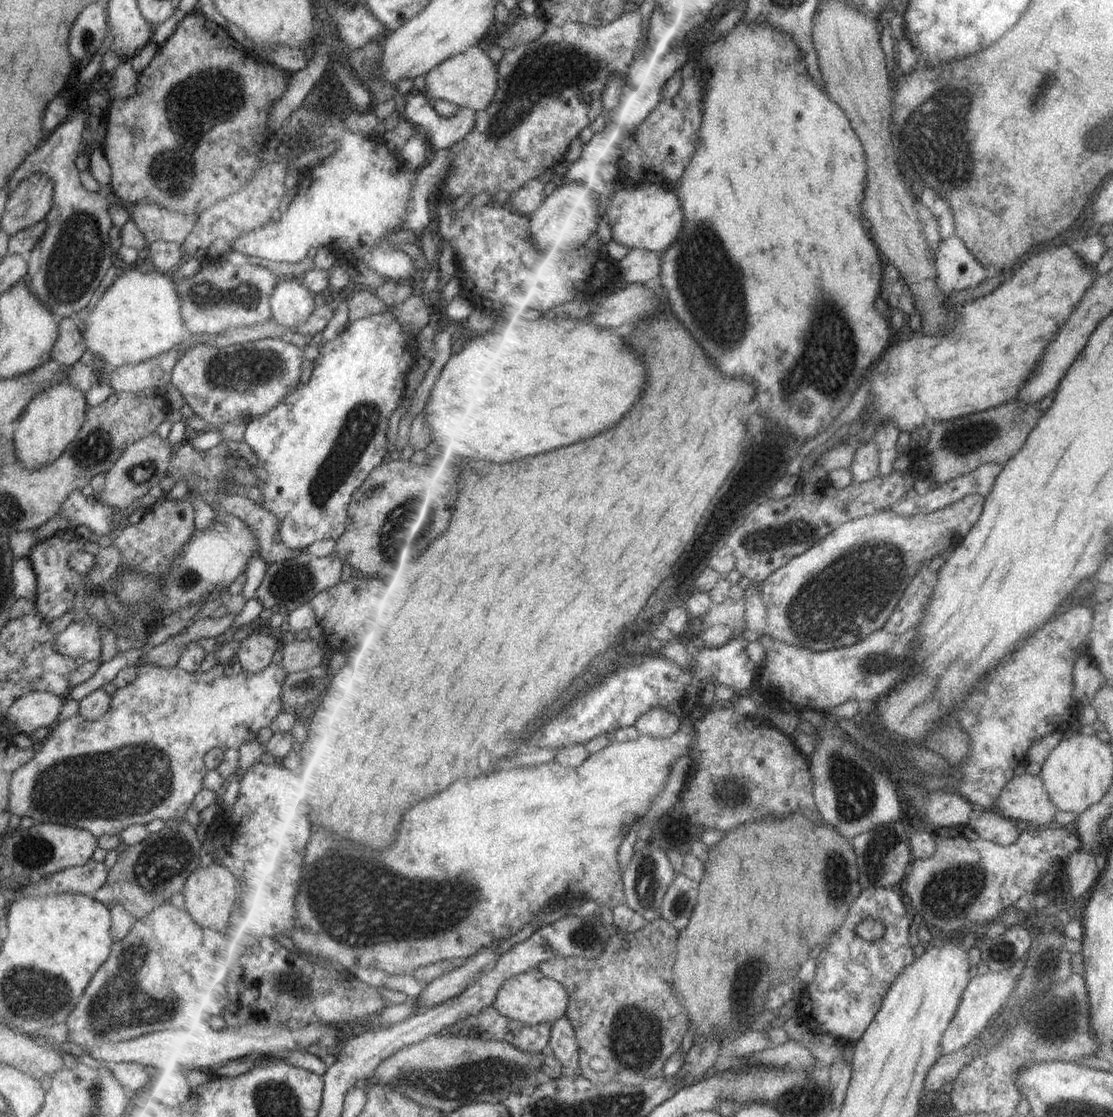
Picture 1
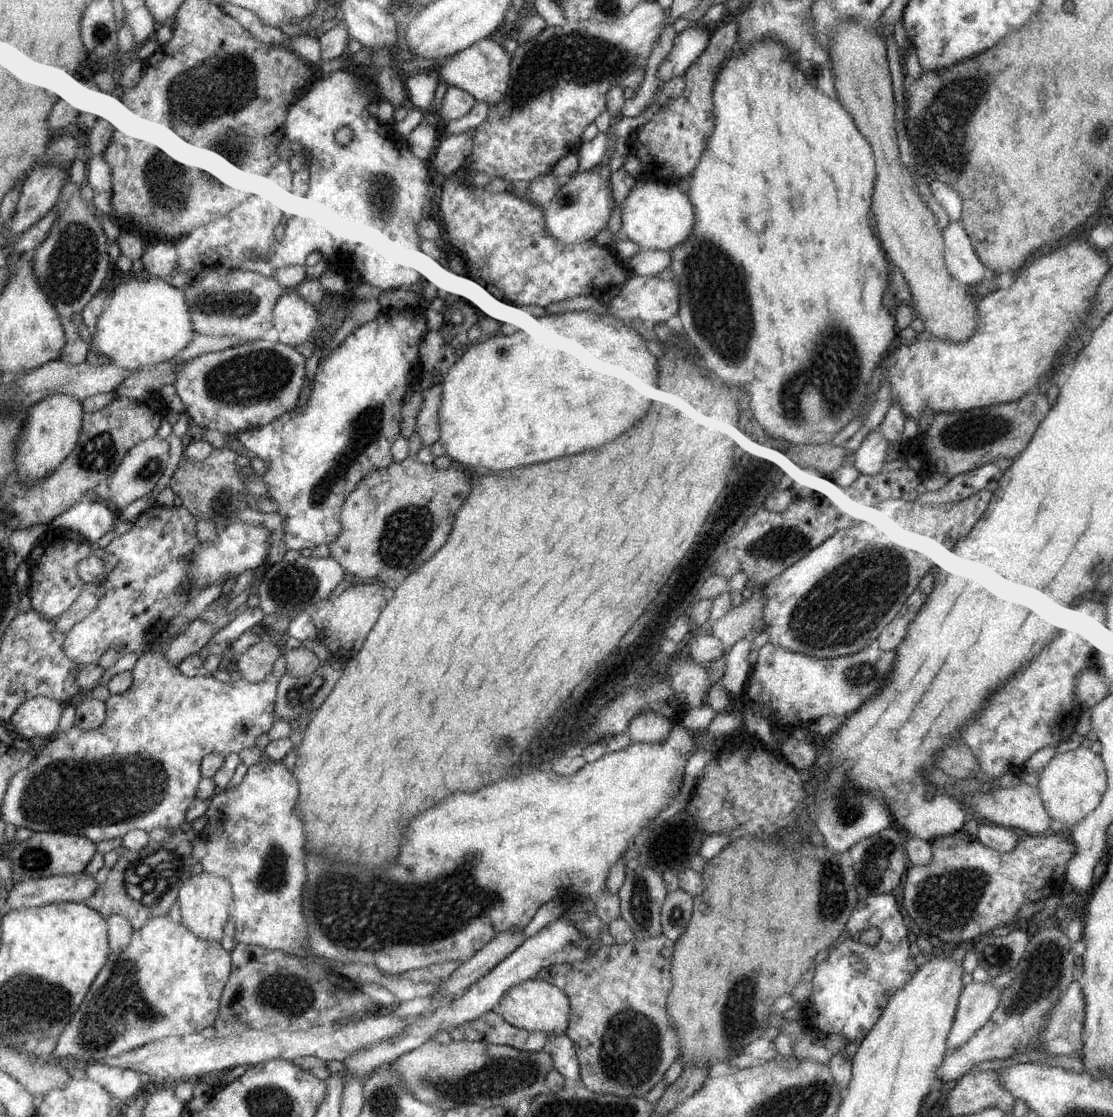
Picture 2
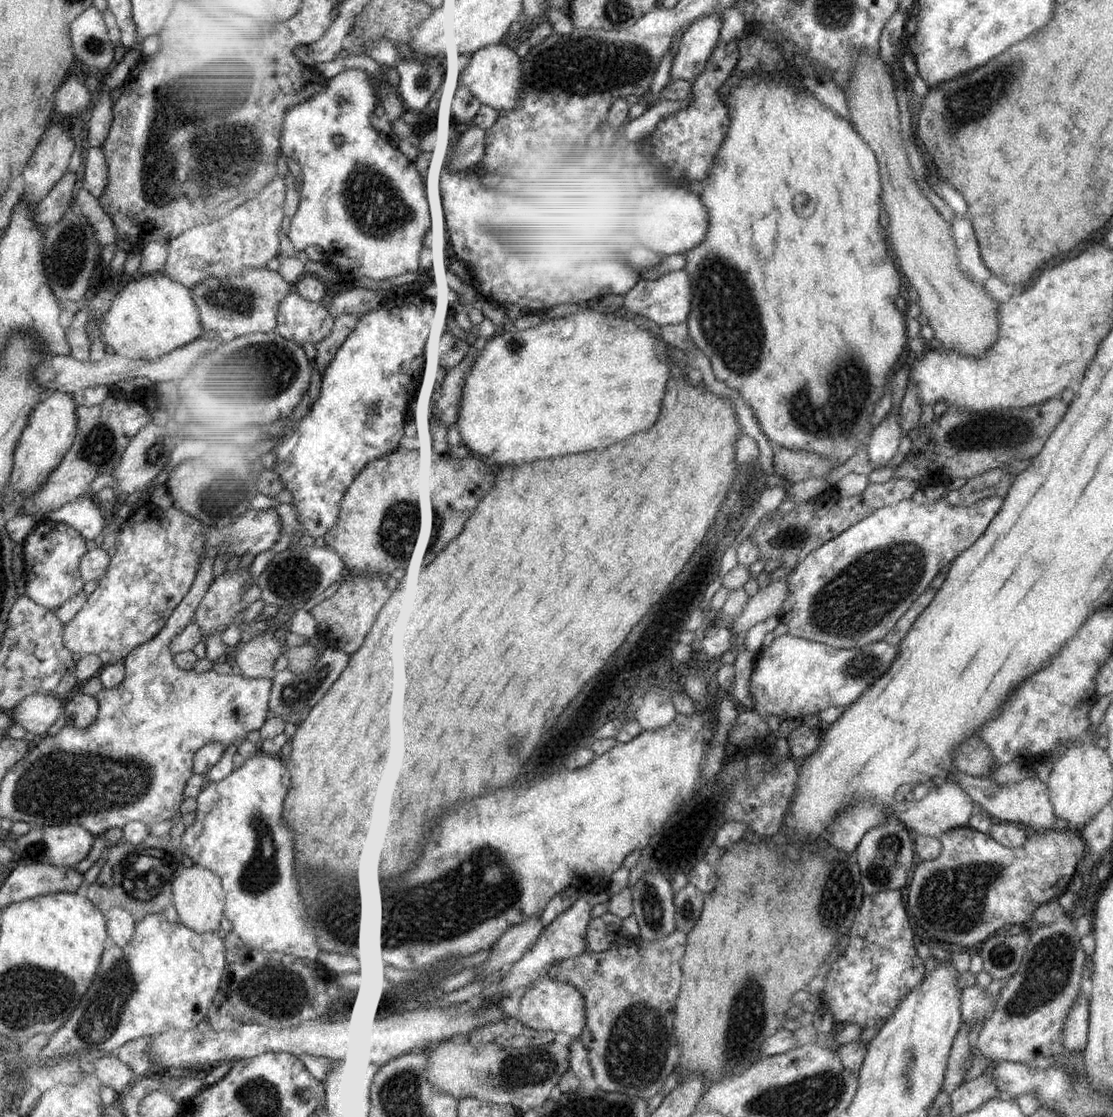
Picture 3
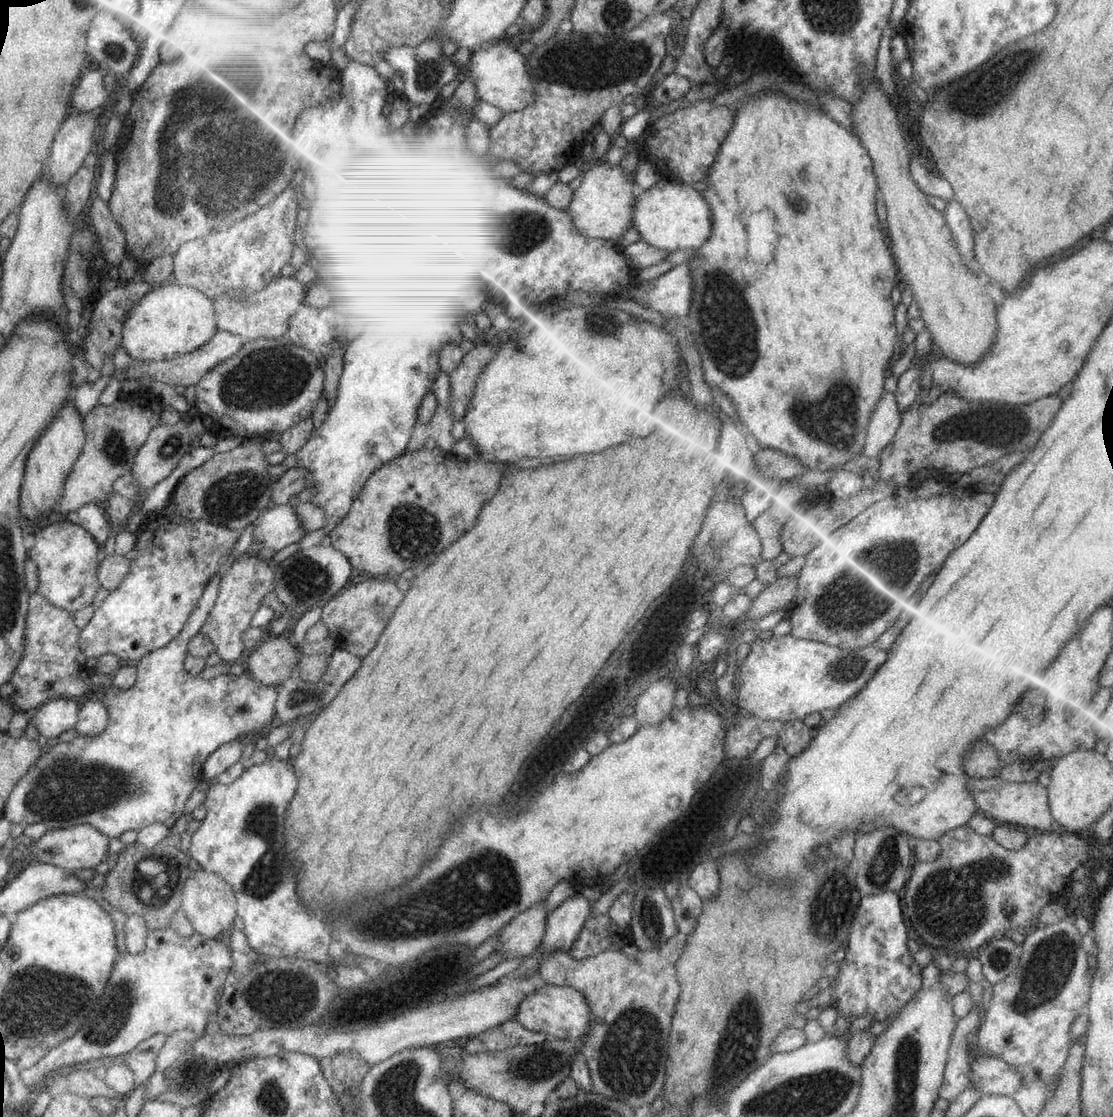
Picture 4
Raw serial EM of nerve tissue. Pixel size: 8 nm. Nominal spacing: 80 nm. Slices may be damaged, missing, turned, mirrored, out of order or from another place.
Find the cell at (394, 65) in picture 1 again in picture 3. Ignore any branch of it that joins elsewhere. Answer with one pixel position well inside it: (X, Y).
(489, 0)

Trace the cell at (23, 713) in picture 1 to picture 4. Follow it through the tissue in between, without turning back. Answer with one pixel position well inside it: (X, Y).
(52, 720)

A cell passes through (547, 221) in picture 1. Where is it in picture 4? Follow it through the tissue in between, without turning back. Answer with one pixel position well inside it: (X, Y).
(604, 206)

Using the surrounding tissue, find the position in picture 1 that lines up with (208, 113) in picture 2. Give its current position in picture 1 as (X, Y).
(203, 124)

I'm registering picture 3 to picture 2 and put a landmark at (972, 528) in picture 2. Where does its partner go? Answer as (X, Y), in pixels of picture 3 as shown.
(978, 535)

